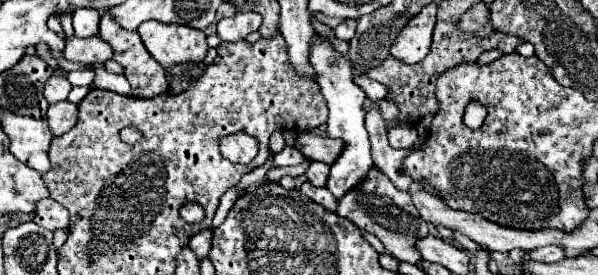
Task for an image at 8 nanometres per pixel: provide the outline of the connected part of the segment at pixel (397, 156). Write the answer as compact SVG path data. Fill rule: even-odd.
M378 102L370 104L370 110L366 114L366 130L370 134L370 144L372 144L372 158L374 158L374 166L378 170L382 170L382 174L386 174L386 178L390 178L390 182L394 182L396 188L400 190L410 190L412 188L412 180L400 172L400 162L404 160L406 154L410 154L419 148L425 141L424 138L417 139L414 146L409 149L394 150L388 144L386 138L386 126L382 122L382 114L378 114Z

